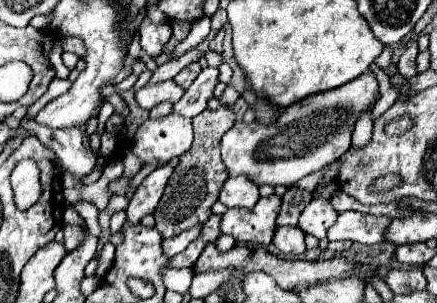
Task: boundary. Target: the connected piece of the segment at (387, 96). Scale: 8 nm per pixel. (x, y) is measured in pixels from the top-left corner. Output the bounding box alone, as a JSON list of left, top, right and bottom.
[372,64,398,120]

